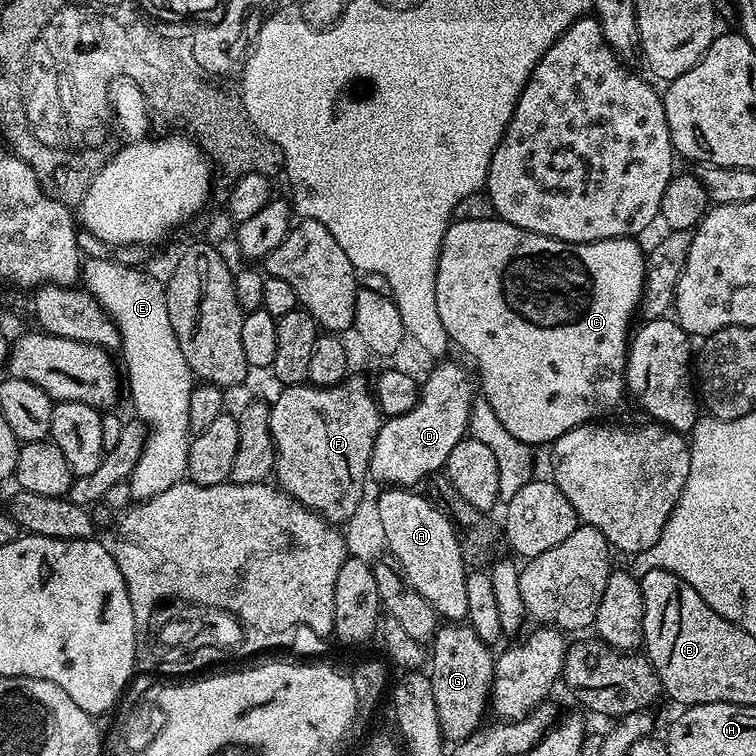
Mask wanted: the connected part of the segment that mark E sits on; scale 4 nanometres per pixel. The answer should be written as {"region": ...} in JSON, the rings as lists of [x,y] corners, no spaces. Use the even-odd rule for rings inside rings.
{"region":[[[88,258],[81,263],[79,278],[84,291],[102,305],[120,331],[119,351],[124,352],[122,368],[126,373],[126,392],[127,395],[128,392],[132,395],[132,404],[137,412],[135,415],[148,430],[142,458],[138,458],[138,466],[134,466],[128,480],[133,501],[136,502],[162,494],[162,490],[170,490],[170,486],[181,483],[187,477],[190,394],[194,387],[193,372],[178,348],[178,341],[170,324],[169,311],[166,308],[165,281],[143,272],[144,270],[140,266],[122,264],[115,258]]]}

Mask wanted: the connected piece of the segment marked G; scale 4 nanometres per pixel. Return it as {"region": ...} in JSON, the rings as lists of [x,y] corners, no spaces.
{"region":[[[466,622],[441,623],[430,641],[430,647],[430,675],[434,686],[434,707],[438,710],[438,726],[445,741],[459,742],[485,723],[484,711],[487,713],[490,708],[496,669],[494,652]]]}

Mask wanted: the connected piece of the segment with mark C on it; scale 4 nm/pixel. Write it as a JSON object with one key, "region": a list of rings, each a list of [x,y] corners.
{"region":[[[499,218],[479,220],[478,222],[466,222],[465,220],[453,219],[452,223],[448,225],[446,234],[442,238],[440,257],[438,258],[438,266],[436,267],[436,297],[438,298],[438,314],[442,317],[442,326],[446,326],[446,334],[448,335],[449,341],[451,341],[455,347],[457,344],[457,346],[476,363],[476,368],[480,371],[480,384],[478,380],[479,391],[480,388],[484,391],[481,392],[482,398],[486,402],[490,402],[490,407],[494,409],[494,414],[498,414],[498,422],[502,422],[502,426],[506,426],[506,430],[510,430],[510,434],[514,434],[514,438],[518,438],[522,443],[533,446],[539,446],[539,444],[545,444],[545,446],[551,445],[558,438],[562,438],[562,434],[566,434],[571,428],[576,428],[580,424],[596,422],[601,418],[607,417],[604,416],[607,412],[614,411],[615,408],[623,402],[624,398],[626,399],[625,372],[627,370],[630,329],[633,327],[632,315],[637,315],[644,286],[646,252],[643,247],[640,249],[640,242],[639,239],[629,238],[627,236],[623,236],[622,238],[610,238],[609,240],[599,240],[598,242],[578,242],[577,244],[574,242],[562,242],[561,240],[555,240],[549,236],[534,234],[530,230],[522,230],[518,226],[514,226],[510,222]]]}

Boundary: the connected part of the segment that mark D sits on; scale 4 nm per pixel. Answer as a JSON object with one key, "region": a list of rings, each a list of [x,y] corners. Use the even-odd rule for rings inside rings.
{"region":[[[440,362],[435,365],[432,372],[422,380],[420,384],[420,399],[416,401],[415,406],[410,409],[409,412],[400,412],[396,416],[389,416],[383,421],[378,430],[378,438],[374,442],[374,450],[372,451],[372,457],[368,463],[368,471],[371,479],[381,480],[381,485],[384,486],[416,486],[419,480],[424,480],[428,475],[431,477],[433,474],[439,473],[441,469],[447,465],[448,459],[450,458],[450,450],[454,450],[454,446],[458,446],[460,440],[465,439],[466,433],[468,432],[468,419],[470,418],[470,410],[472,409],[472,399],[474,393],[474,384],[468,381],[468,376],[464,373],[464,368],[460,364],[444,364],[448,362]]]}

